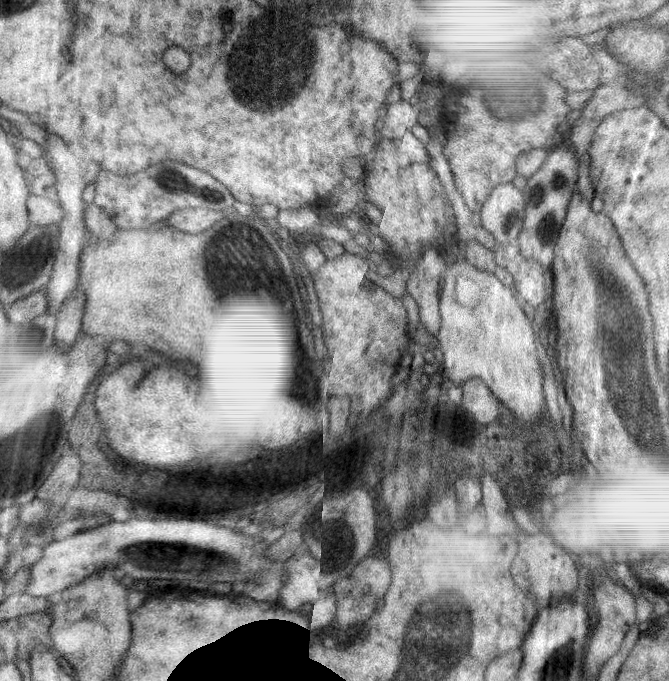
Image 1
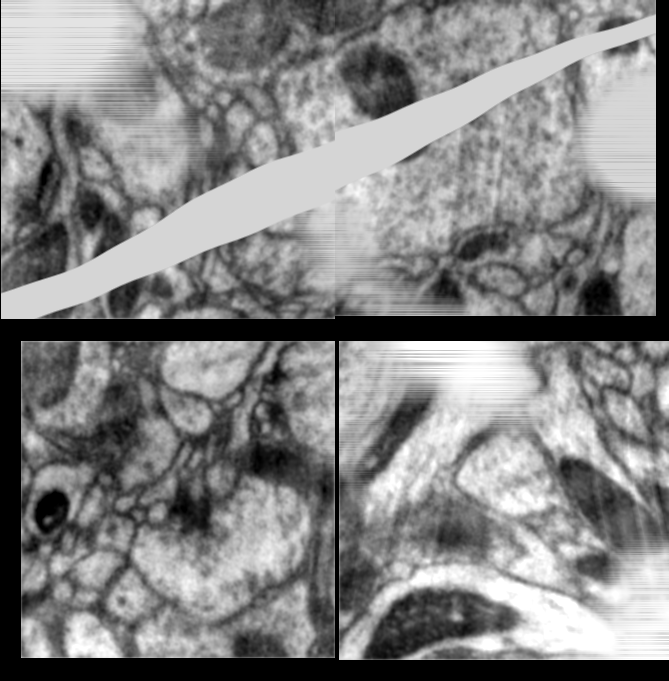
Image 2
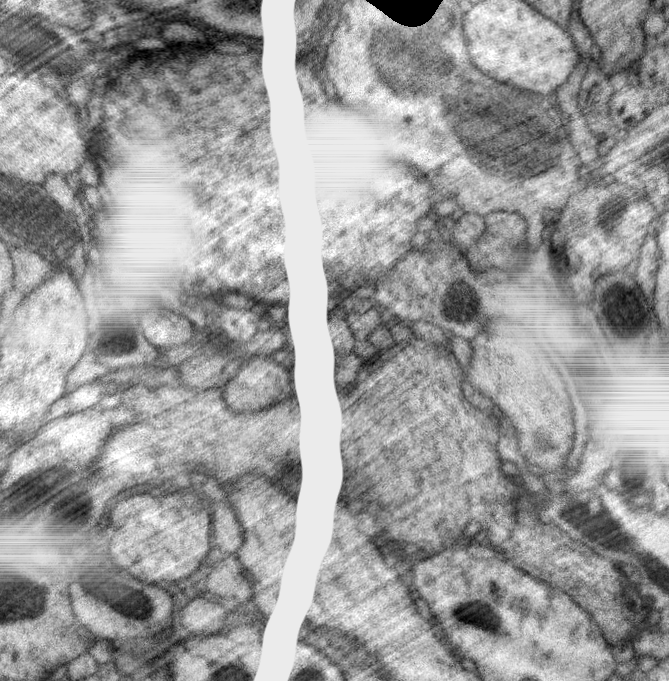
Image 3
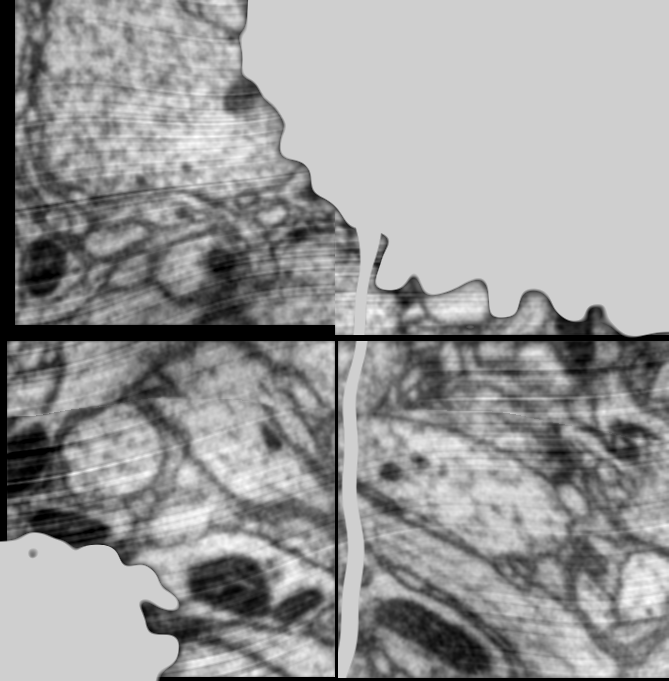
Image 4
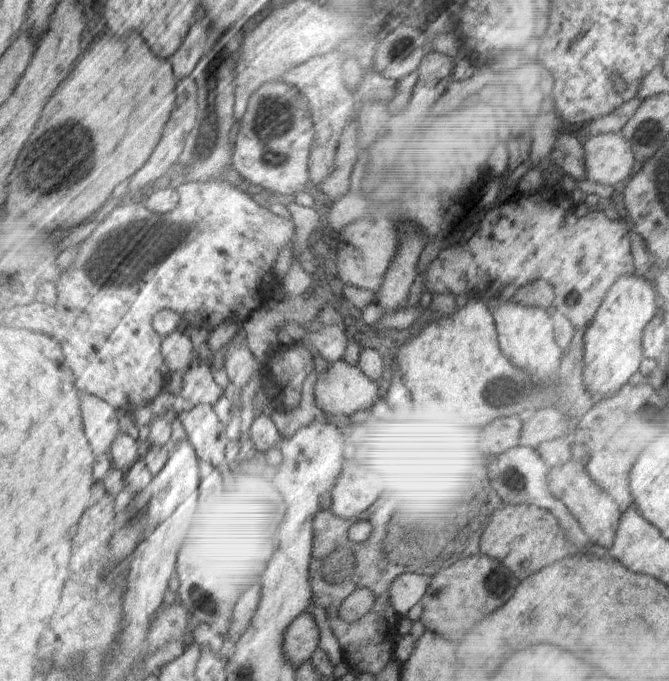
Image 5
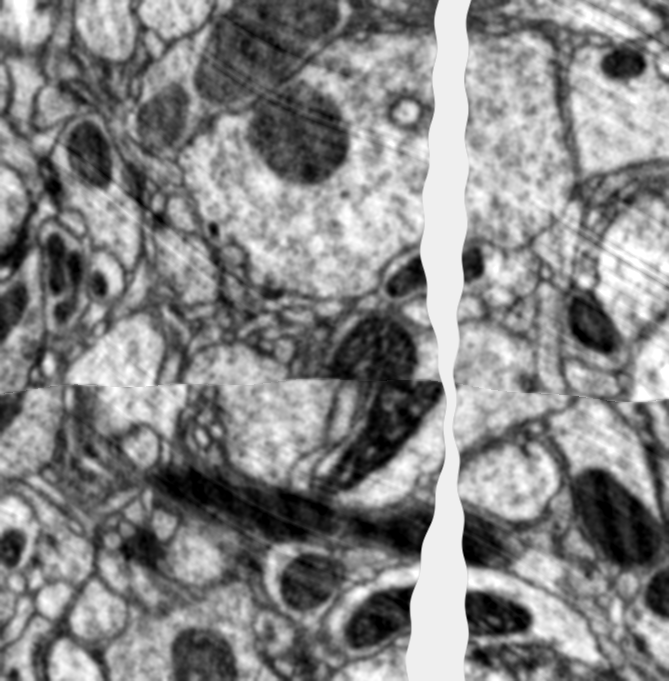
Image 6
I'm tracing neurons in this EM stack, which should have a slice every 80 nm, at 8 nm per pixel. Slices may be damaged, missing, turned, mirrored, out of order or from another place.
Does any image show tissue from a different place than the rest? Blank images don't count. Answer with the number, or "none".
5

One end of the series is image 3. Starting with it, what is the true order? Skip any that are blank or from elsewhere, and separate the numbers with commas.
3, 4, 2, 6, 1

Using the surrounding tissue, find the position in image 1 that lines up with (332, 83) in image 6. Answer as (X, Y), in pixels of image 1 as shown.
(235, 27)

